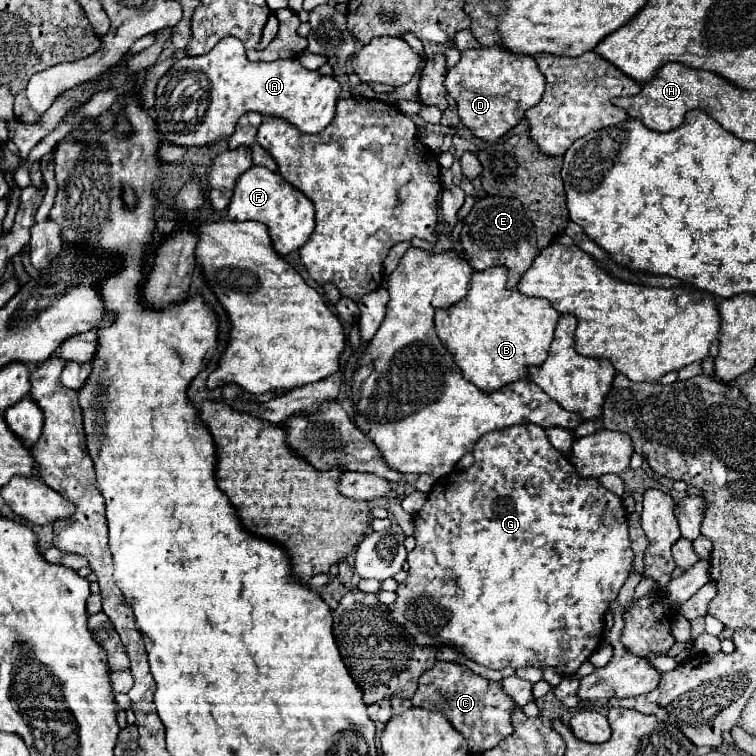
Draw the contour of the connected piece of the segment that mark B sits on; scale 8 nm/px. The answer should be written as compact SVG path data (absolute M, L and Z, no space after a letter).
M489 267L485 271L473 273L471 289L467 295L459 303L435 311L435 327L439 337L445 341L447 349L451 349L467 381L479 385L483 391L495 391L509 381L523 379L527 377L529 365L541 365L547 359L557 319L559 311L553 309L547 299L529 297L517 289L507 289L507 267Z

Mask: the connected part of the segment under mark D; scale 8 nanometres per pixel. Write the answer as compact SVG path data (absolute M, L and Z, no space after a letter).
M491 45L463 51L459 63L445 75L445 89L457 101L463 125L479 139L495 141L515 127L527 109L539 103L545 91L545 77L533 57Z

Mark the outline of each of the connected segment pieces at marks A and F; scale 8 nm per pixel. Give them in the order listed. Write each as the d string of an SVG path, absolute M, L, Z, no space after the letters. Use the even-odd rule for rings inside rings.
M225 37L205 55L185 57L181 61L175 61L171 71L165 73L157 83L157 89L155 89L157 103L153 107L153 117L157 121L157 127L163 139L183 147L201 147L201 145L215 143L223 137L229 137L235 129L237 119L249 111L283 117L303 133L319 133L335 117L335 103L339 99L339 93L341 93L341 85L333 77L305 69L299 63L299 59L277 59L271 63L265 63L265 61L253 63L245 55L243 41L239 41L237 37ZM175 87L181 87L181 97L177 99L173 107L163 109L163 93L175 93Z
M251 167L247 173L243 173L235 185L231 203L227 207L229 221L259 221L267 225L271 241L275 251L279 255L287 255L295 249L299 249L315 227L315 213L311 201L295 189L291 183L287 183L279 173L269 171L267 167Z

